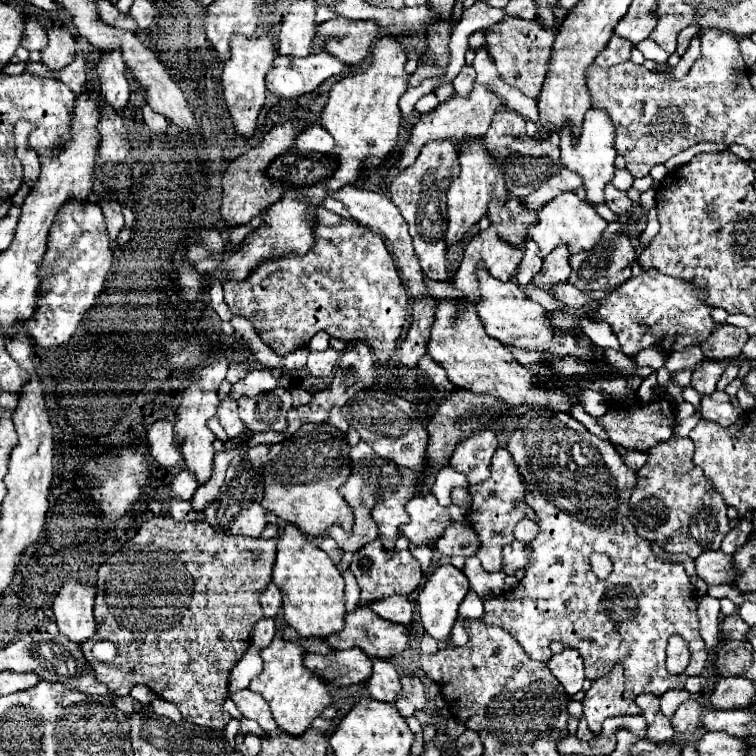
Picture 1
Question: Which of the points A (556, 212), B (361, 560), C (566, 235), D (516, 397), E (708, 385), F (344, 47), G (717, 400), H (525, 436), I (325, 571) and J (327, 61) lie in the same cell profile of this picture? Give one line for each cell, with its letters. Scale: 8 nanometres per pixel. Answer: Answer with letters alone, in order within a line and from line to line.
A C
B
D
E
F
G
H
I
J

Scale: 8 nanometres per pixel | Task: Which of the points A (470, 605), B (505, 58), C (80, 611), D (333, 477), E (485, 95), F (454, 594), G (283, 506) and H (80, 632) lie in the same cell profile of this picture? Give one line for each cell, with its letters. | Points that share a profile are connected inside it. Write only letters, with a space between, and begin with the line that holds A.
A
B
C H
D G
E
F

